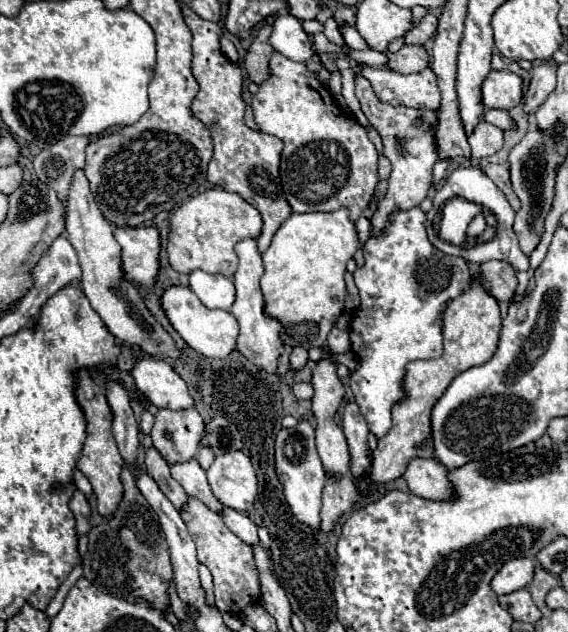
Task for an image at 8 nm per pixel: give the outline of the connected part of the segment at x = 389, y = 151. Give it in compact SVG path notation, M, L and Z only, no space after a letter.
M356 77L356 97L360 101L360 107L372 127L380 133L384 141L384 155L392 163L392 173L388 177L388 189L384 197L378 203L378 209L372 217L372 229L370 237L376 235L376 231L384 231L384 223L388 223L388 215L392 211L408 211L408 207L416 207L424 197L430 195L432 187L432 167L438 159L436 145L434 145L434 127L438 123L436 111L424 111L424 109L410 109L410 107L392 107L388 103L382 103L372 93L370 83L364 77Z

